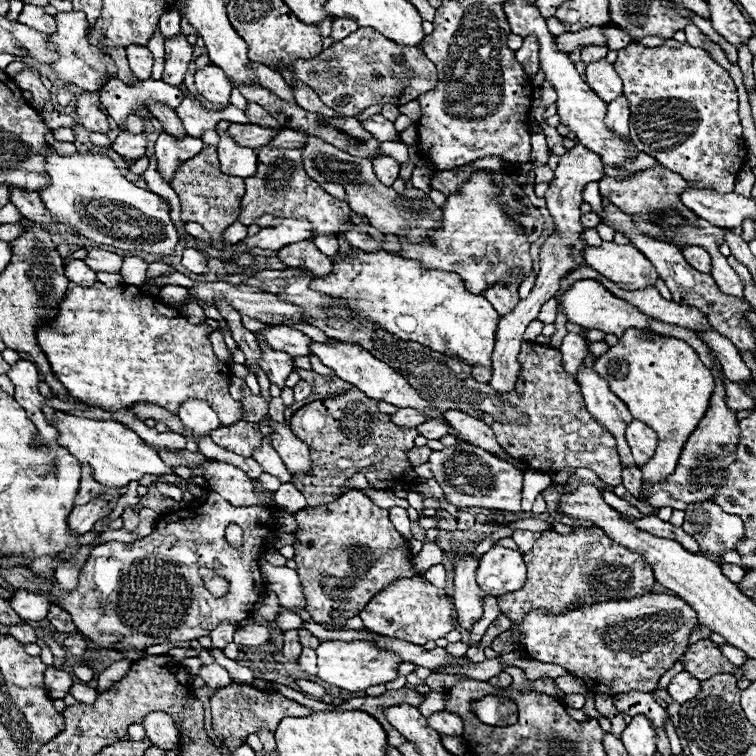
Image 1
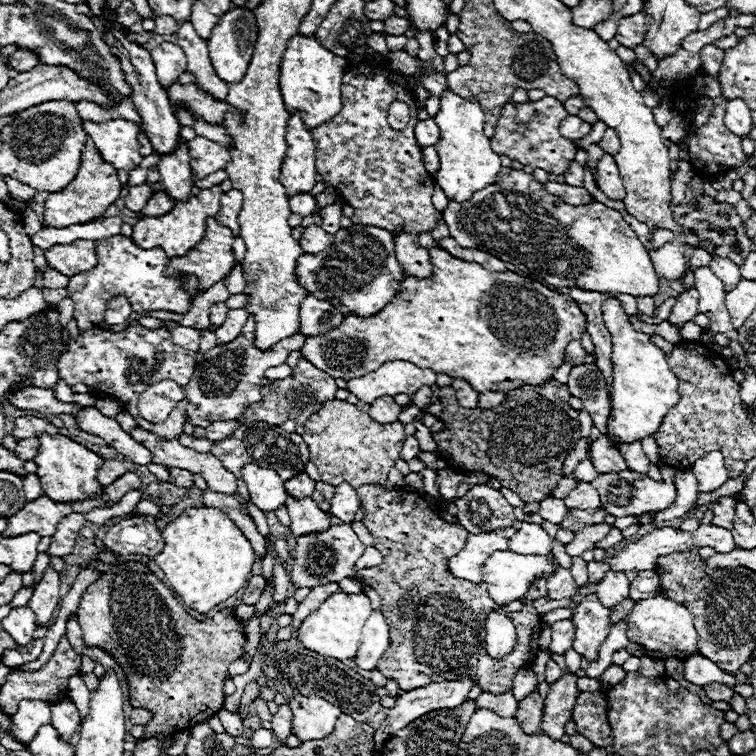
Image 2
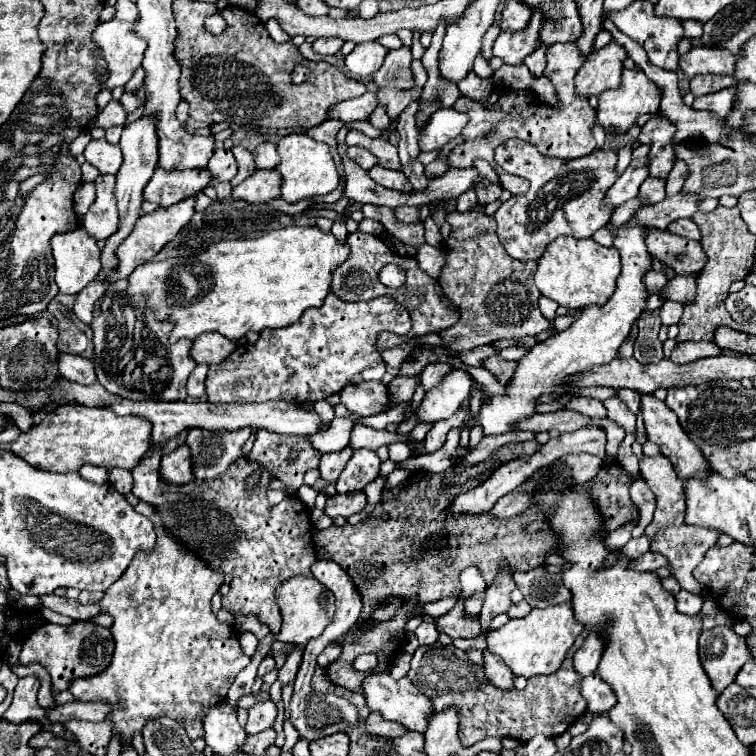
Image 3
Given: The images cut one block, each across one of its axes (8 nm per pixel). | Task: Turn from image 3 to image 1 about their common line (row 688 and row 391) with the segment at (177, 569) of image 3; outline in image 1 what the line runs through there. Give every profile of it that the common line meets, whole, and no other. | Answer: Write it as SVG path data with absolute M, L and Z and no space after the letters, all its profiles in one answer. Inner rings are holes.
M96 282L90 288L70 284L58 314L36 330L40 348L48 356L52 372L64 384L64 388L78 400L90 406L102 406L106 410L128 410L132 404L148 402L158 404L172 414L188 398L198 398L214 406L224 426L240 420L240 404L229 394L230 368L224 366L212 352L208 336L214 332L208 324L190 324L170 308L152 300L138 286L116 286L108 288Z

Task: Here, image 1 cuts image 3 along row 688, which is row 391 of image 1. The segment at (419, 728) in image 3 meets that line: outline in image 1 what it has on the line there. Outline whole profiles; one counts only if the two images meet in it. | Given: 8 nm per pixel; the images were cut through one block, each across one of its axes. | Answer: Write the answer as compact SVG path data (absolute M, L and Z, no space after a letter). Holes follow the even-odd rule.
M314 342L312 344L312 354L318 356L322 360L324 366L328 366L330 370L334 370L334 374L344 380L344 382L350 382L352 386L360 388L364 394L368 394L368 398L374 398L374 400L384 400L388 404L394 404L398 408L414 408L418 412L422 412L428 420L442 420L442 412L436 410L428 400L420 398L420 394L408 386L408 380L398 374L394 368L390 368L386 362L374 358L372 354L368 354L364 348L360 346L354 346L354 344L346 344L346 342L336 342L334 346L326 346L326 344L318 344Z

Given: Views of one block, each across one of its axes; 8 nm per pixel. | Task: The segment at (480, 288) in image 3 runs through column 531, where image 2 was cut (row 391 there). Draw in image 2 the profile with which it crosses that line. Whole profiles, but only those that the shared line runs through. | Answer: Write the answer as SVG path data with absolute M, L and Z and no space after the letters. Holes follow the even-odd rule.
M300 358L298 366L292 368L292 378L296 378L300 382L300 386L302 386L302 388L294 390L292 396L286 397L286 394L282 393L282 380L276 380L270 386L262 386L262 400L254 402L252 406L248 406L248 410L240 418L236 418L236 420L240 420L242 424L246 424L246 422L260 422L260 420L262 422L270 422L270 424L282 424L286 420L294 420L296 424L302 426L308 420L308 416L314 414L320 408L322 402L332 400L334 394L336 394L336 390L338 390L336 380L332 376L324 374L322 370L318 370L316 366L312 366L310 362L306 362L304 358Z

